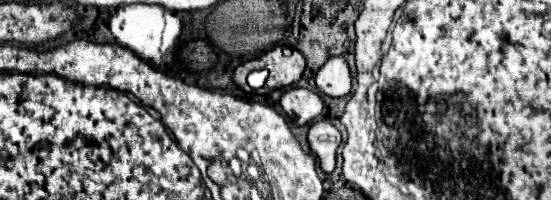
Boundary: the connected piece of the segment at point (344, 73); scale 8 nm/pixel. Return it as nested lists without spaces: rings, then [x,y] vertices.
[[[332,56],[316,74],[316,86],[322,94],[340,98],[350,92],[350,68],[342,56]]]

